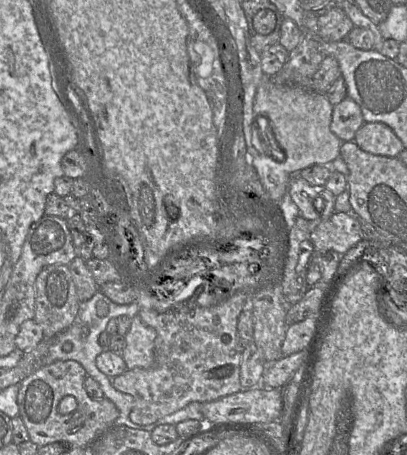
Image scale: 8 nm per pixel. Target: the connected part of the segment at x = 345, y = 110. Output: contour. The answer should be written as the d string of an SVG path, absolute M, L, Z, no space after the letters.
M346 97L333 105L330 129L341 141L354 141L356 131L364 123L361 109L352 99Z

